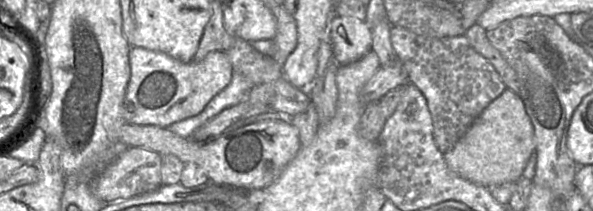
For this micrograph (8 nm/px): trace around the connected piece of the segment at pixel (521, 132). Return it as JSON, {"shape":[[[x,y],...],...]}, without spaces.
{"shape":[[[506,88],[487,105],[465,134],[444,154],[444,159],[454,173],[489,188],[519,180],[534,151],[534,128],[524,103],[516,92]]]}

